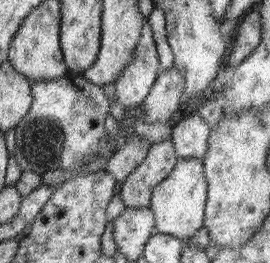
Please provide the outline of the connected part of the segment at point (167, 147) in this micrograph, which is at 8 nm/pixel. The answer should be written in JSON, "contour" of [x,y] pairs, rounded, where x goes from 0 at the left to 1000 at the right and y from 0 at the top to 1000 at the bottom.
{"contour":[[[630,532],[563,544],[537,605],[448,700],[444,745],[467,791],[556,791],[567,715],[637,654],[659,593]]]}

